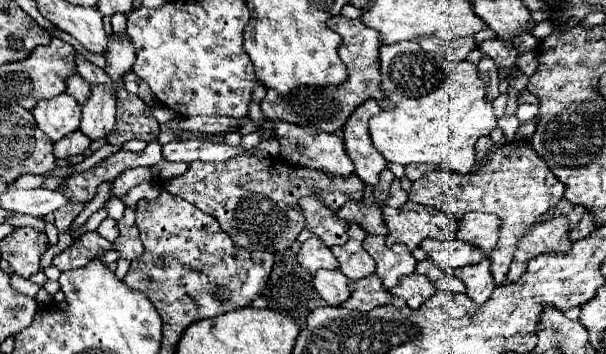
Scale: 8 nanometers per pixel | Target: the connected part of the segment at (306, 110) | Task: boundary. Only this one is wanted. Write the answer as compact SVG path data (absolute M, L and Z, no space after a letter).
M331 16L327 22L327 28L335 30L341 34L343 44L339 46L339 56L343 64L347 66L347 80L339 86L331 88L295 88L295 92L289 92L287 96L279 96L275 90L267 90L267 96L261 102L261 110L269 120L281 120L289 124L299 124L299 126L311 126L321 132L337 132L343 128L351 112L365 100L377 100L383 110L391 110L393 102L387 100L381 90L381 76L379 76L379 48L381 40L375 30L367 28L361 20L349 20L343 16Z

